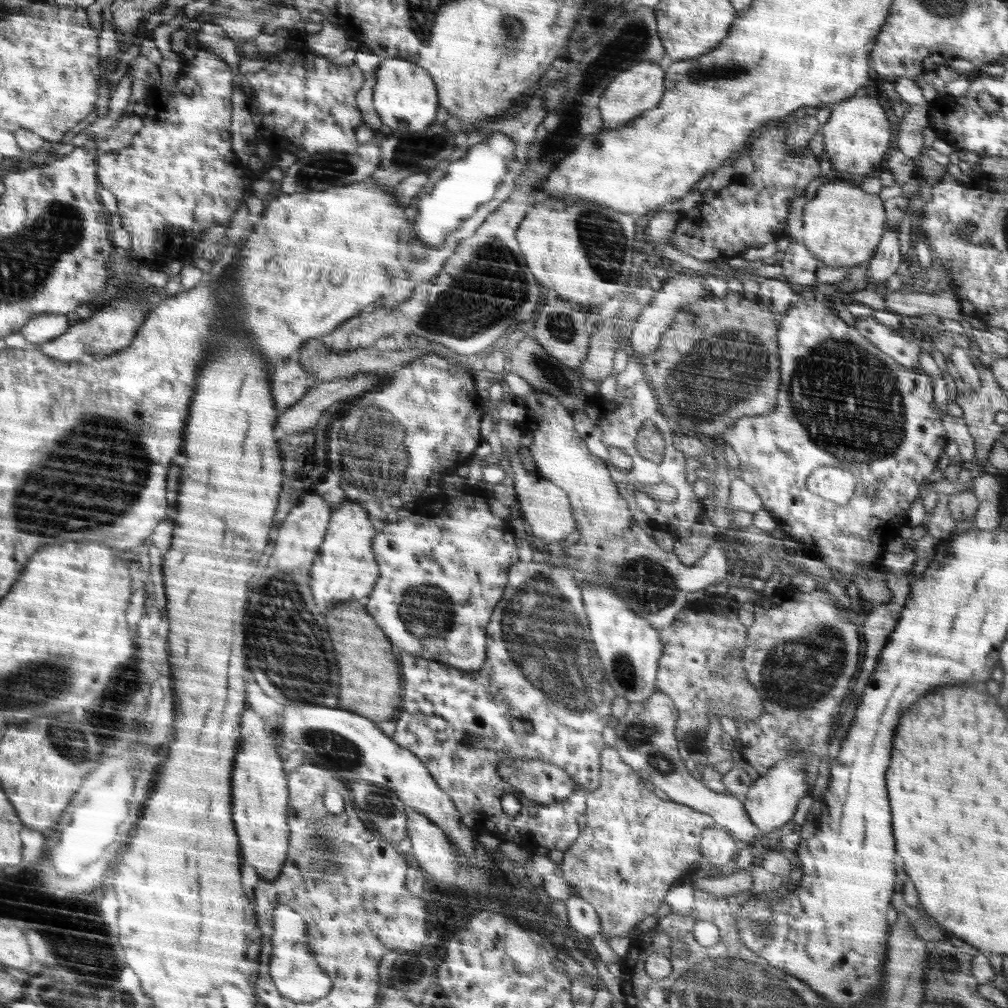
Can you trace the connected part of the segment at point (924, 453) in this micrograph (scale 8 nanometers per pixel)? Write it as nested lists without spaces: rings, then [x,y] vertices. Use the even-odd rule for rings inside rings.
[[[796,299],[796,304],[787,310],[782,317],[782,332],[780,332],[780,346],[782,347],[782,364],[781,364],[781,394],[778,395],[778,406],[773,408],[768,414],[758,416],[745,416],[738,419],[732,428],[728,428],[719,441],[728,442],[732,450],[736,452],[740,458],[740,479],[749,484],[759,495],[763,502],[763,508],[766,509],[772,518],[775,518],[777,527],[782,530],[786,537],[794,539],[800,543],[800,550],[812,550],[822,562],[832,568],[840,568],[838,570],[845,577],[852,576],[860,569],[870,568],[876,565],[881,559],[882,554],[886,551],[886,545],[890,540],[899,535],[905,535],[904,531],[910,526],[908,520],[908,511],[912,502],[919,495],[920,486],[928,477],[936,470],[936,463],[940,458],[940,453],[948,442],[947,432],[941,423],[940,410],[933,402],[933,378],[925,374],[922,370],[916,368],[908,368],[902,366],[893,357],[877,347],[872,341],[866,340],[864,336],[858,333],[858,330],[848,325],[836,314],[812,314],[808,310],[804,310],[804,301]],[[822,465],[830,465],[847,468],[849,472],[857,480],[855,491],[846,504],[831,504],[824,498],[812,494],[808,489],[808,479],[818,467]],[[872,486],[876,490],[875,496],[868,496],[866,487]]]

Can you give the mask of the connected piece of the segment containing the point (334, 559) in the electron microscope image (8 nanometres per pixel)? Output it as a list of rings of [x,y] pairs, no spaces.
[[[344,502],[334,508],[334,520],[330,520],[330,536],[326,536],[326,544],[322,544],[322,554],[318,554],[314,562],[314,602],[318,610],[330,612],[330,602],[342,600],[360,600],[368,598],[372,592],[379,575],[379,568],[372,550],[372,538],[376,530],[368,520],[368,514],[362,506],[354,502]]]

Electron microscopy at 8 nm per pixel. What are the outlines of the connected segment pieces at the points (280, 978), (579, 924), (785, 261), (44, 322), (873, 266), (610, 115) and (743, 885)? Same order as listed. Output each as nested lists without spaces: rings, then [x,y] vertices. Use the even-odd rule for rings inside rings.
[[[282,906],[278,908],[278,912],[274,912],[273,920],[274,924],[278,924],[278,932],[273,931],[272,962],[269,965],[270,976],[274,976],[274,984],[278,984],[278,992],[282,992],[282,996],[294,1002],[312,1002],[326,996],[330,992],[332,981],[312,956],[307,937],[307,924],[303,916],[288,906]],[[292,924],[298,924],[296,928],[298,940],[286,940],[292,932]]]
[[[578,895],[565,900],[569,928],[582,940],[599,935],[601,922],[594,907]]]
[[[790,237],[790,247],[782,252],[779,265],[783,270],[783,279],[792,286],[806,286],[814,288],[817,284],[817,268],[820,266],[818,258],[805,247],[802,240]]]
[[[35,316],[18,331],[22,341],[30,346],[48,343],[54,338],[62,336],[69,329],[70,322],[67,316]]]
[[[898,229],[886,230],[885,238],[879,244],[876,256],[869,261],[866,274],[868,284],[883,285],[892,274],[896,273],[902,263],[900,245],[898,244]]]
[[[644,60],[617,74],[606,87],[598,103],[599,113],[603,120],[601,130],[618,130],[630,124],[645,110],[650,110],[661,102],[664,94],[664,75],[659,64]]]
[[[736,870],[736,872],[720,877],[697,878],[693,884],[696,890],[709,892],[714,896],[734,896],[743,890],[748,890],[753,883],[750,870]]]

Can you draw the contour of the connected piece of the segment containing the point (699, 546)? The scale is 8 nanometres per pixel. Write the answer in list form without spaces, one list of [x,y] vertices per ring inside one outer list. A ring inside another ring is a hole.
[[[700,520],[694,524],[690,536],[677,537],[674,540],[674,552],[682,563],[692,566],[698,562],[711,544],[717,544],[716,526],[710,520]]]

